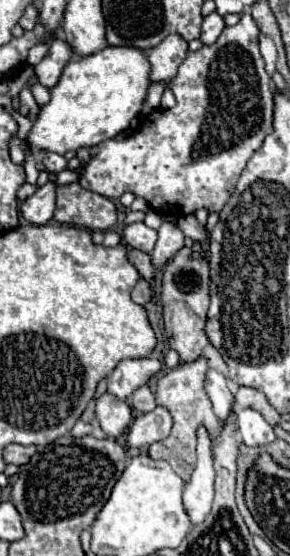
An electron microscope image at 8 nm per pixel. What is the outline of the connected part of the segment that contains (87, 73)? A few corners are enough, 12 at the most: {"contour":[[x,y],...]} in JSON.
{"contour":[[138,48],[72,58],[26,136],[66,154],[140,114]]}

